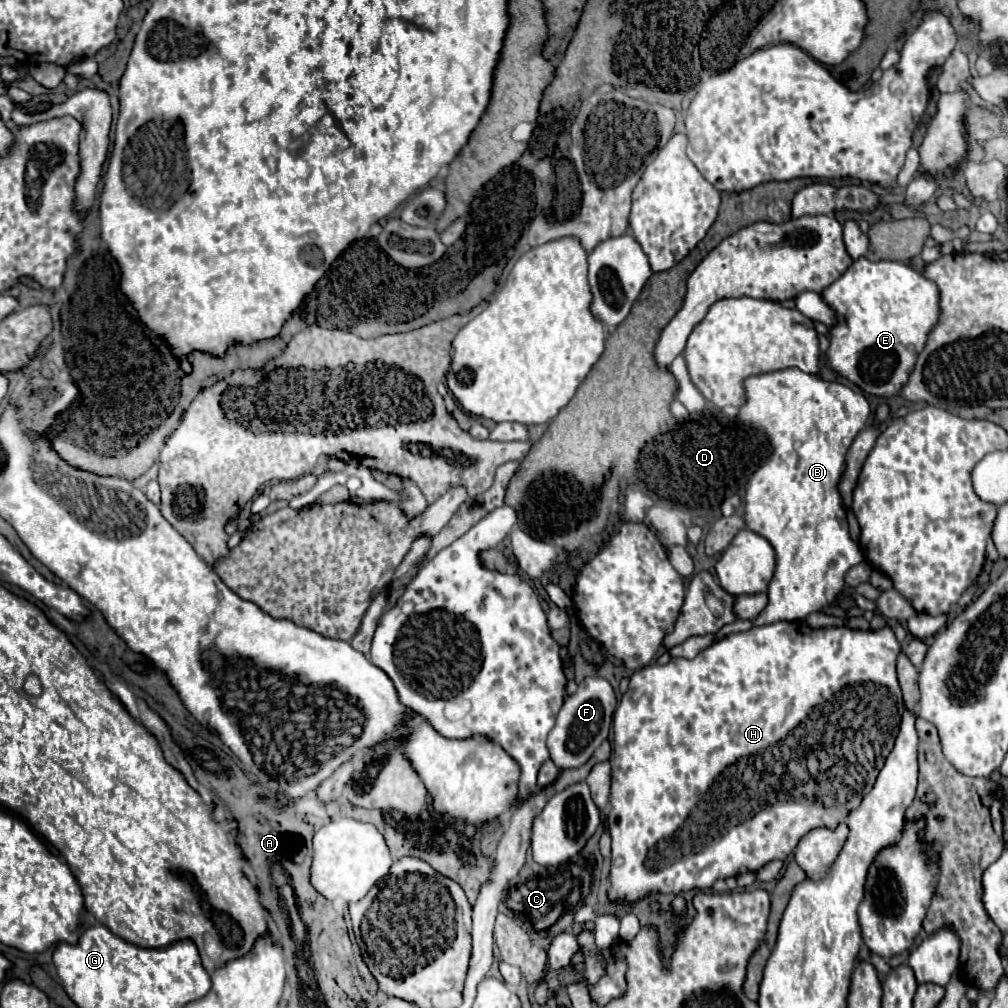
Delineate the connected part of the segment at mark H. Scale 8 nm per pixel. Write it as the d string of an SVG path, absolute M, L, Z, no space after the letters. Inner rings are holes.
M797 620L753 626L747 632L731 636L713 642L693 660L671 658L665 666L649 664L637 670L629 680L629 690L623 694L621 706L617 706L613 714L613 754L609 758L613 782L609 798L611 810L607 814L611 834L611 886L607 890L607 900L611 904L633 904L651 892L679 894L687 890L707 890L719 878L735 878L743 870L755 872L771 860L785 860L807 832L815 828L835 830L837 824L845 822L847 814L855 810L873 788L875 778L893 748L905 706L895 674L895 660L901 646L891 628L885 626L877 632L853 630L847 626L815 630ZM841 734L861 734L861 742L855 740L857 744L847 746L847 738Z

